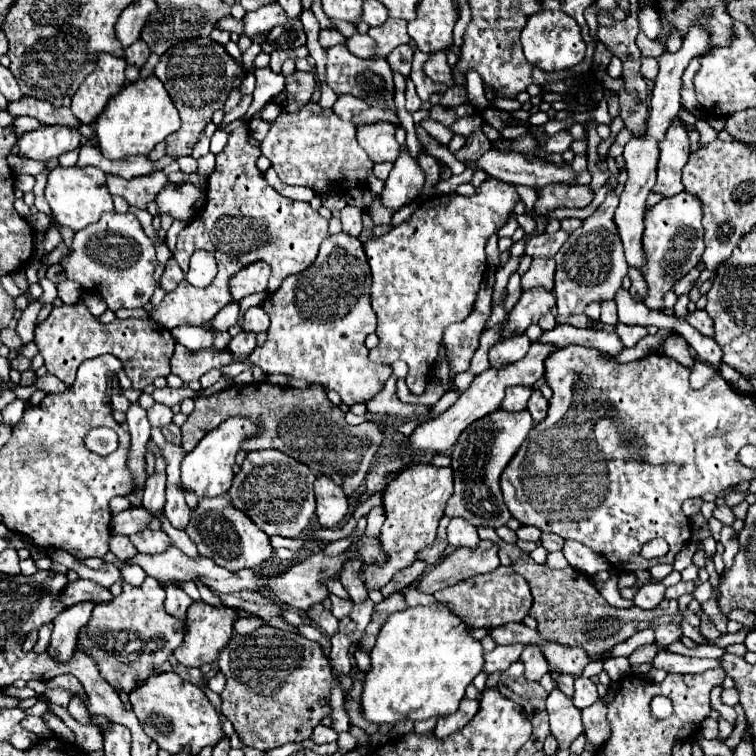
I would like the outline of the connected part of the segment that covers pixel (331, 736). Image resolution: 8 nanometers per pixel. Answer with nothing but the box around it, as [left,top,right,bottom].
[311,726,337,744]

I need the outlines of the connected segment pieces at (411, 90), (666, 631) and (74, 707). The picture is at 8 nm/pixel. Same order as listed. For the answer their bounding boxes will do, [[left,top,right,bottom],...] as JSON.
[[405,78,421,112],[655,624,681,646],[69,698,89,724]]

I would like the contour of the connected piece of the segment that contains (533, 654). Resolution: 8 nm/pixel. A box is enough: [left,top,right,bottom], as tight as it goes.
[521,644,549,682]

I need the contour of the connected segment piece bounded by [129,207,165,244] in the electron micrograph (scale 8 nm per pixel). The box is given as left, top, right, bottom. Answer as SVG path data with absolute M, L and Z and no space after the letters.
M130 207L129 212L136 215L139 222L141 222L145 233L147 234L147 236L149 236L149 238L151 238L151 240L153 240L153 242L155 242L156 244L162 244L165 242L165 239L161 238L158 233L154 230L152 226L153 217L147 210L141 210L135 207Z

